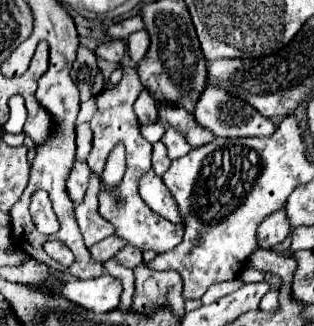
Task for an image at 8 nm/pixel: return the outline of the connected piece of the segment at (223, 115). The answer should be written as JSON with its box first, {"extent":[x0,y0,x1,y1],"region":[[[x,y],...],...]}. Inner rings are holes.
{"extent":[194,82,274,138],"region":[[[206,82],[204,90],[194,106],[194,116],[196,116],[198,124],[208,128],[214,136],[242,138],[242,136],[270,136],[274,132],[274,124],[268,118],[258,114],[254,108],[250,108],[250,104],[246,104],[246,108],[244,108],[244,102],[238,102],[224,88],[214,86],[210,82]]]}

